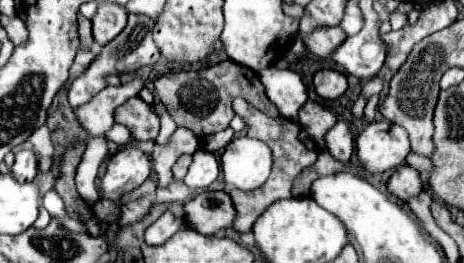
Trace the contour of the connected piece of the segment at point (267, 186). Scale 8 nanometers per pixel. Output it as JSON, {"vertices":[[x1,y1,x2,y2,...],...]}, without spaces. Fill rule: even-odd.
{"vertices":[[243,98,233,100,233,110,235,114,243,116,247,120,247,134,251,138,259,138,261,142,265,142,271,148,273,154,273,168,271,168,271,176,269,180,253,190,253,192,243,192,243,190,231,190,229,196,233,196,233,206,237,208,237,220,233,220,233,230,237,232,249,232,253,222,259,218,259,214,271,206,275,200,281,198,289,198,291,196,291,184,297,178,297,174,307,168,313,166,317,160,317,146,315,142,307,136,307,130,303,126,299,126,297,122,291,122,287,118,269,118,265,114,261,114,255,106,251,106,249,102,245,102]]}

